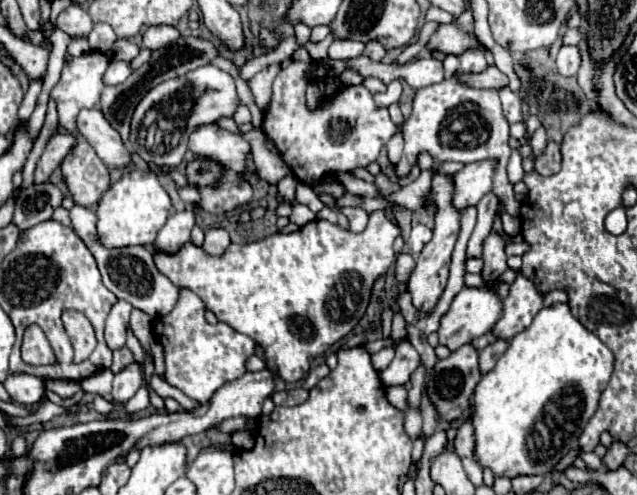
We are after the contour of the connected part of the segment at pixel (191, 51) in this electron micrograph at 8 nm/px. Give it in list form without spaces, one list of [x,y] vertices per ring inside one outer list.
[[[194,36],[188,38],[178,38],[176,42],[172,42],[170,46],[164,46],[160,50],[154,50],[150,60],[140,66],[138,70],[134,70],[122,84],[116,86],[106,86],[102,90],[102,114],[106,116],[106,120],[112,124],[112,128],[116,128],[122,136],[122,140],[128,140],[128,132],[130,132],[130,120],[132,120],[132,112],[138,106],[138,102],[144,98],[144,94],[158,86],[160,82],[166,82],[170,78],[176,76],[184,76],[190,70],[196,70],[198,66],[210,64],[210,60],[216,58],[216,48],[208,42],[208,40],[200,40]]]

